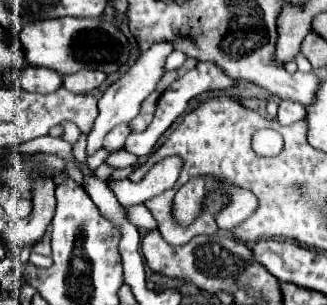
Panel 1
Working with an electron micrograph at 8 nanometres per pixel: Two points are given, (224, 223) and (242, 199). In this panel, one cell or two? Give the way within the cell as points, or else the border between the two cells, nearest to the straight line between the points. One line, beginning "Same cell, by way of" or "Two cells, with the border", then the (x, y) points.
Same cell, by way of (230, 210)

